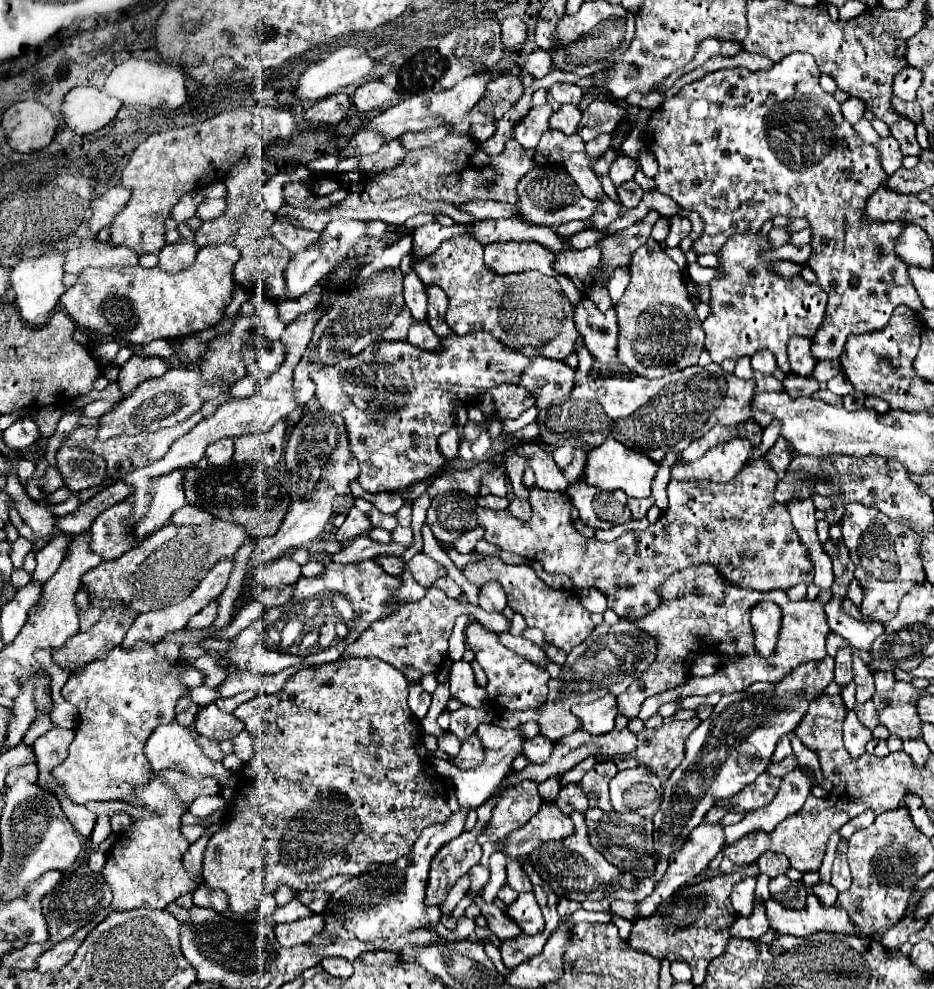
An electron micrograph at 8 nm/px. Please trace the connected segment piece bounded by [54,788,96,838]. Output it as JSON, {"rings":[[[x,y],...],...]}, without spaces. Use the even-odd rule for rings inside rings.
{"rings":[[[56,788],[54,792],[60,796],[60,806],[62,806],[62,810],[66,812],[66,816],[70,818],[72,826],[74,826],[84,838],[88,838],[88,836],[92,834],[92,830],[94,830],[96,814],[90,812],[86,806],[78,806],[78,804],[72,804],[70,800],[66,800],[66,798],[62,796],[62,792],[58,792],[58,788]]]}

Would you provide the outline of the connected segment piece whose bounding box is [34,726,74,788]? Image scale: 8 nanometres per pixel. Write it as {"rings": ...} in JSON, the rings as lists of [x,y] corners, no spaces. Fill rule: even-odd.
{"rings":[[[52,726],[46,734],[42,734],[34,742],[36,764],[40,768],[38,784],[42,784],[44,788],[52,788],[54,786],[54,782],[50,780],[50,768],[58,766],[66,758],[66,752],[68,752],[68,746],[70,746],[72,738],[74,738],[72,730]]]}

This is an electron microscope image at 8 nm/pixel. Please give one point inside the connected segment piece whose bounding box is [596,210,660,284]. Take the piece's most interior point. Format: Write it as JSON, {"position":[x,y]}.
{"position":[616,249]}

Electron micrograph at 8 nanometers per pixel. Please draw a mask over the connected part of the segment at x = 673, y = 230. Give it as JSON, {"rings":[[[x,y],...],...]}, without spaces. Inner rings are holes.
{"rings":[[[680,214],[670,216],[668,222],[670,222],[670,234],[668,234],[668,238],[666,238],[664,242],[666,242],[666,246],[672,248],[672,246],[678,246],[678,244],[690,234],[692,224],[690,224],[688,218],[684,218],[684,216],[680,216]]]}

